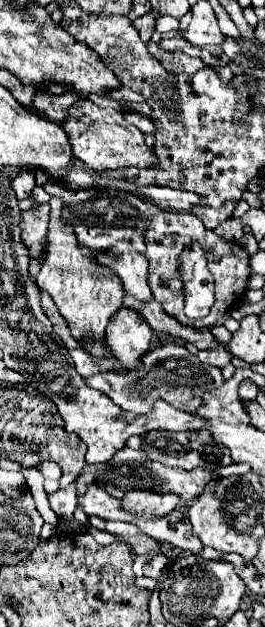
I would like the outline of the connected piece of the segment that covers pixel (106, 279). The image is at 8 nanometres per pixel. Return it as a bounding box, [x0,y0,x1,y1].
[37,198,123,358]

